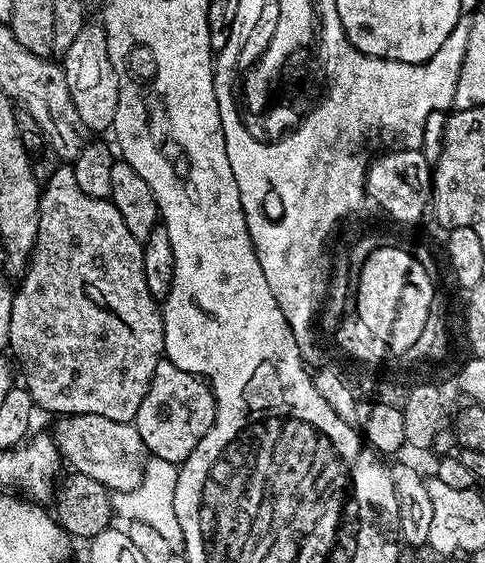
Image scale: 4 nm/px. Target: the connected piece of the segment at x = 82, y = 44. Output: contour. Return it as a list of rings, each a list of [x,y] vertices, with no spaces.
[[[97,21],[86,22],[85,27],[79,29],[79,37],[75,37],[75,41],[71,41],[69,48],[64,51],[63,59],[67,88],[80,120],[86,125],[89,133],[108,132],[113,126],[115,109],[119,105],[119,81],[111,65],[111,57],[107,53],[104,26]]]

